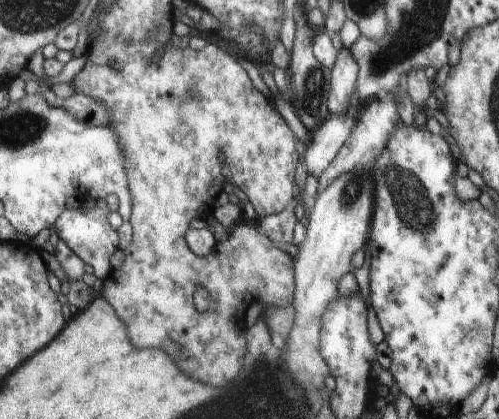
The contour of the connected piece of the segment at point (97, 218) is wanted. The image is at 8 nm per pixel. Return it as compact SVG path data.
M67 209L65 215L57 221L55 229L59 237L87 263L95 269L95 275L99 281L107 281L109 275L113 273L113 255L119 251L119 231L115 231L107 219L109 211L103 209L93 209L83 213L81 209Z

